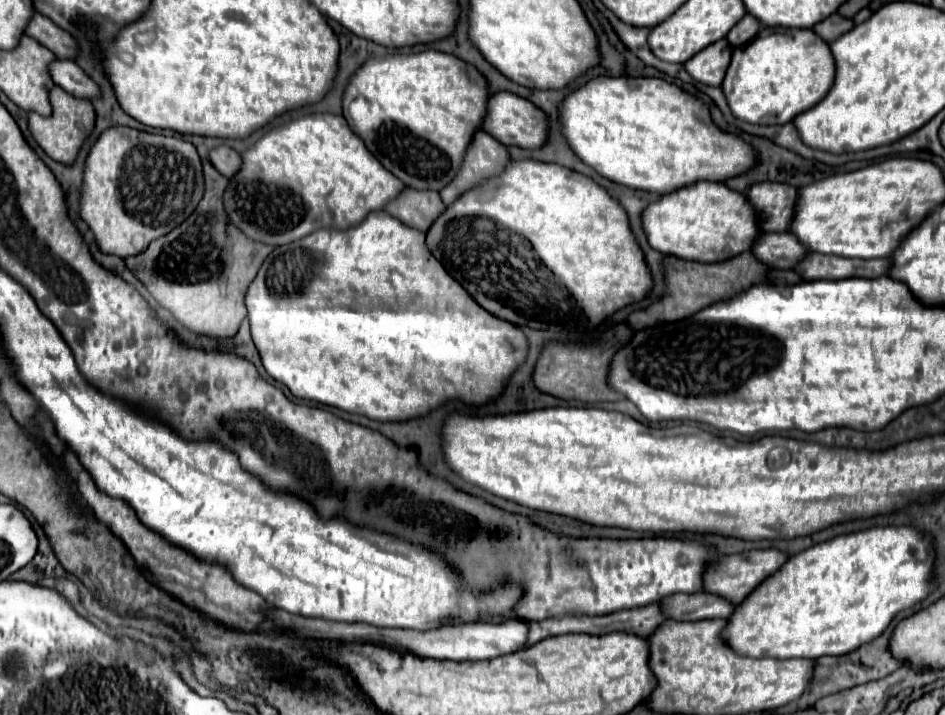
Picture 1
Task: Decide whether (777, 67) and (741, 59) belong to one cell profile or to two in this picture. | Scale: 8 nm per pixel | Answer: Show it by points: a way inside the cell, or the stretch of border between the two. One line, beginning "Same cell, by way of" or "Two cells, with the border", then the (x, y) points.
Same cell, by way of (763, 63), (748, 66)

